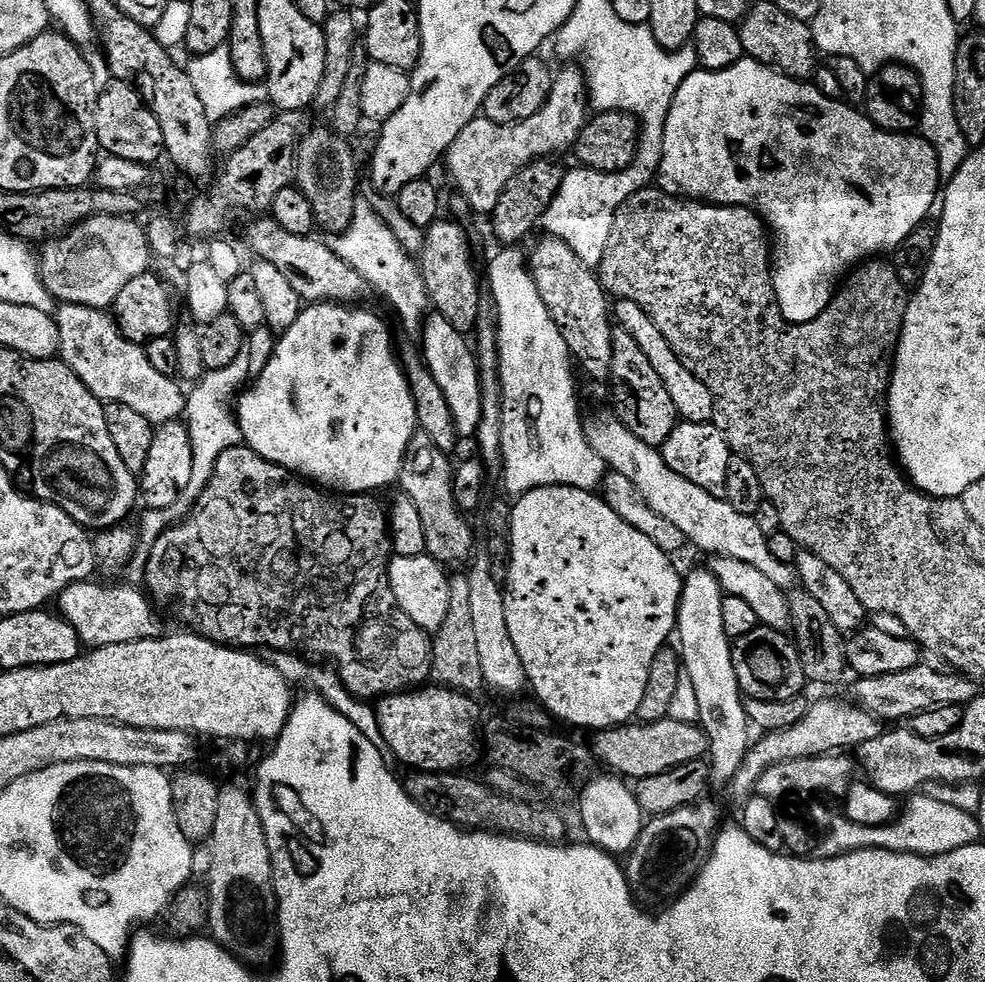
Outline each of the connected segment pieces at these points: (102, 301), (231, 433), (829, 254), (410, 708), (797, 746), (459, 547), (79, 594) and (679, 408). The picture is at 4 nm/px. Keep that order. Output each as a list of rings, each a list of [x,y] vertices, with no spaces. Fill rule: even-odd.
[[[95,216],[77,224],[71,232],[47,241],[44,253],[39,253],[38,267],[40,281],[53,301],[111,309],[122,286],[150,268],[147,234],[136,222],[123,216]]]
[[[245,346],[238,354],[238,358],[234,358],[234,362],[230,362],[230,366],[213,372],[205,371],[193,387],[197,388],[193,392],[189,391],[187,393],[186,423],[190,434],[190,446],[194,454],[194,474],[190,478],[190,486],[183,494],[185,501],[194,502],[199,498],[200,492],[204,485],[208,483],[214,466],[223,452],[231,448],[241,447],[240,425],[234,415],[232,403],[237,393],[249,383],[250,377],[253,375],[253,372],[251,372],[251,347]],[[248,375],[250,375],[249,380]]]
[[[745,58],[726,70],[717,72],[697,70],[688,75],[686,82],[682,82],[682,86],[670,106],[670,114],[666,118],[658,187],[671,196],[721,206],[751,208],[753,212],[759,214],[770,229],[770,236],[774,241],[770,267],[772,285],[780,313],[792,324],[805,324],[818,318],[818,314],[822,314],[822,310],[826,310],[826,306],[838,291],[842,277],[849,269],[877,254],[884,254],[880,252],[891,253],[916,227],[929,219],[928,211],[932,207],[934,207],[933,209],[937,207],[942,181],[934,146],[930,146],[930,142],[924,139],[923,135],[882,130],[859,107],[853,106],[843,99],[831,100],[824,97],[816,88],[815,83],[792,80],[788,76],[783,76],[775,68],[769,68],[768,65],[760,64],[757,60]]]
[[[421,686],[415,690],[393,692],[391,696],[379,697],[375,705],[378,726],[382,730],[383,747],[389,753],[393,752],[408,770],[417,772],[454,772],[459,773],[467,764],[476,760],[478,752],[478,737],[482,732],[480,708],[471,695],[455,692],[453,688],[439,686]]]
[[[820,700],[809,703],[805,717],[787,729],[764,732],[761,740],[751,745],[742,762],[736,777],[732,779],[731,791],[734,790],[740,798],[747,797],[755,789],[758,778],[775,764],[785,764],[791,760],[807,760],[810,757],[831,755],[857,748],[871,739],[880,736],[881,721],[864,712],[855,703],[844,700]]]
[[[417,431],[404,455],[398,481],[399,491],[406,498],[410,498],[410,502],[414,502],[418,515],[422,517],[422,530],[426,533],[425,553],[445,566],[460,564],[464,559],[467,561],[474,552],[472,528],[468,525],[469,517],[462,514],[454,502],[454,464],[448,460],[451,460],[449,453],[434,446],[427,434]]]
[[[81,582],[62,590],[58,597],[59,615],[74,630],[78,630],[81,645],[89,649],[118,646],[126,642],[155,640],[161,635],[160,620],[156,617],[153,601],[139,587],[107,588],[104,584]]]
[[[616,300],[614,320],[619,331],[630,334],[630,338],[634,338],[634,342],[638,342],[638,347],[641,348],[642,354],[646,354],[650,366],[654,366],[658,378],[662,378],[662,386],[666,386],[666,391],[674,402],[677,417],[685,424],[712,423],[714,394],[710,394],[710,390],[706,390],[706,382],[702,382],[697,376],[690,374],[690,370],[686,370],[686,366],[680,361],[678,354],[674,354],[674,350],[670,350],[670,342],[666,342],[666,338],[662,338],[662,330],[658,330],[658,326],[654,326],[650,314],[646,314],[646,310],[642,310],[642,306],[638,306],[634,302]]]

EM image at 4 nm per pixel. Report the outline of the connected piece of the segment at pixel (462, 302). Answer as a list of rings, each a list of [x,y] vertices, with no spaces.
[[[447,218],[430,225],[424,233],[424,245],[418,255],[418,263],[420,277],[424,280],[435,315],[446,318],[454,330],[471,333],[479,325],[482,309],[480,288],[476,285],[476,272],[472,269],[472,248],[468,245],[463,228]]]

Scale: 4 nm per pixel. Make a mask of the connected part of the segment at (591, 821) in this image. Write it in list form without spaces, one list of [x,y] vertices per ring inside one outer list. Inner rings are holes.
[[[612,774],[603,775],[593,777],[581,789],[578,796],[580,820],[584,826],[585,839],[589,843],[612,855],[624,856],[631,852],[641,836],[644,815],[638,806],[633,789],[621,777]]]

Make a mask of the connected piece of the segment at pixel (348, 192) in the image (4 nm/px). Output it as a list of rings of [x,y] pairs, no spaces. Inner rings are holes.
[[[331,127],[316,128],[308,130],[301,136],[299,144],[296,145],[295,167],[294,167],[294,184],[300,189],[306,198],[310,198],[310,206],[314,210],[314,218],[317,225],[331,234],[345,232],[352,221],[352,212],[358,203],[356,197],[356,183],[359,182],[360,176],[356,173],[356,156],[352,153],[352,148],[348,145],[349,141],[341,136]]]

